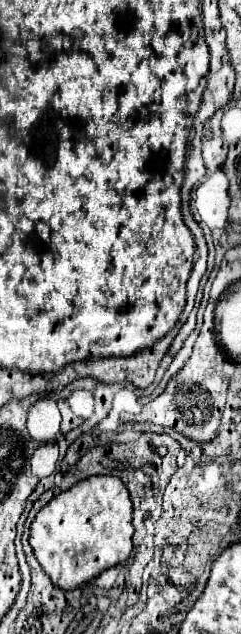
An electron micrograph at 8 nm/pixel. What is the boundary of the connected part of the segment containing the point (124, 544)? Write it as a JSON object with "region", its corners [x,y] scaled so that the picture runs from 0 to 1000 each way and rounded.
{"region":[[[386,751],[386,754],[361,754],[353,760],[320,760],[303,770],[228,782],[195,798],[162,804],[129,830],[120,855],[137,861],[137,871],[162,890],[212,912],[212,918],[253,931],[311,931],[353,918],[369,918],[378,912],[411,909],[427,899],[510,890],[535,880],[552,864],[544,861],[544,845],[552,845],[544,811],[552,811],[552,795],[510,760],[452,751]]]}

